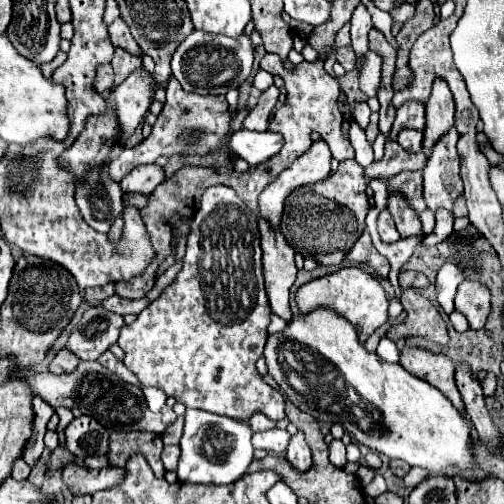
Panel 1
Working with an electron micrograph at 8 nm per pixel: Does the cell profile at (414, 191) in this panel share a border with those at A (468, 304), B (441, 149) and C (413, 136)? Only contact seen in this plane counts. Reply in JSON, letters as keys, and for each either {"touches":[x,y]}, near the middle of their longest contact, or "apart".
{"A":"apart","B":{"touches":[421,191]},"C":"apart"}

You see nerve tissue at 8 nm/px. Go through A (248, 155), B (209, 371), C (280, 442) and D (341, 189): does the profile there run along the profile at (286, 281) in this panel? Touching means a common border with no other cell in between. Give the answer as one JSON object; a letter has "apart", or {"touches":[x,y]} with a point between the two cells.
{"A":"apart","B":{"touches":[262,267]},"C":"apart","D":{"touches":[287,241]}}

